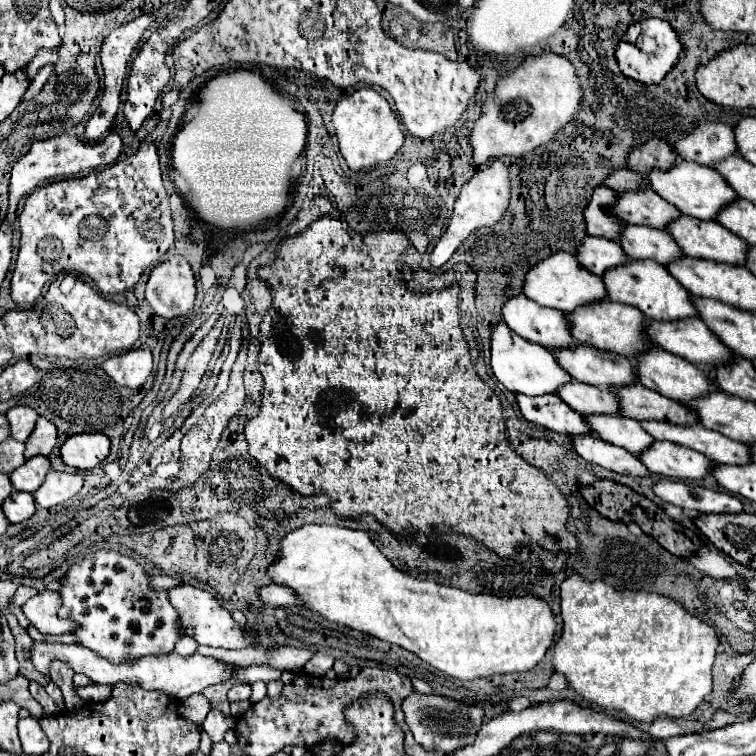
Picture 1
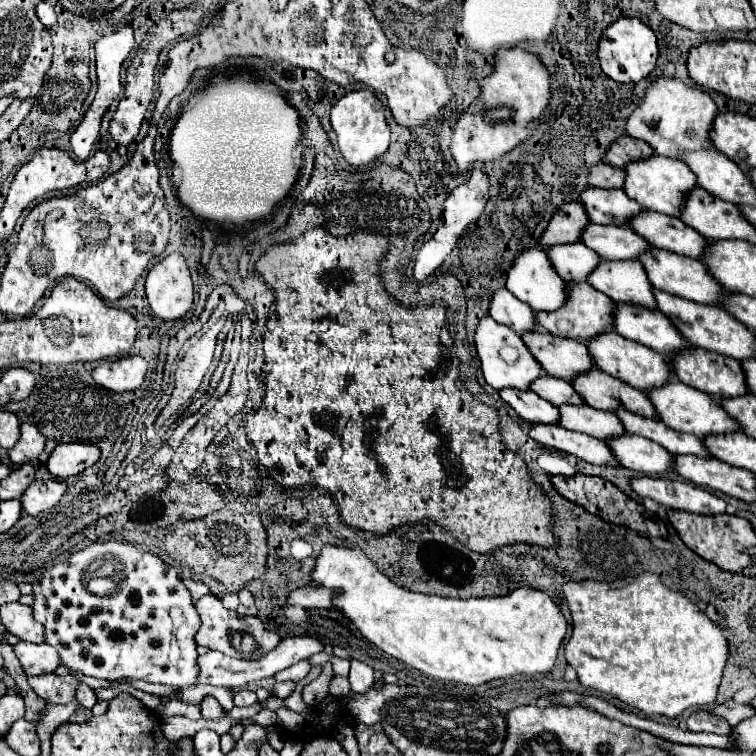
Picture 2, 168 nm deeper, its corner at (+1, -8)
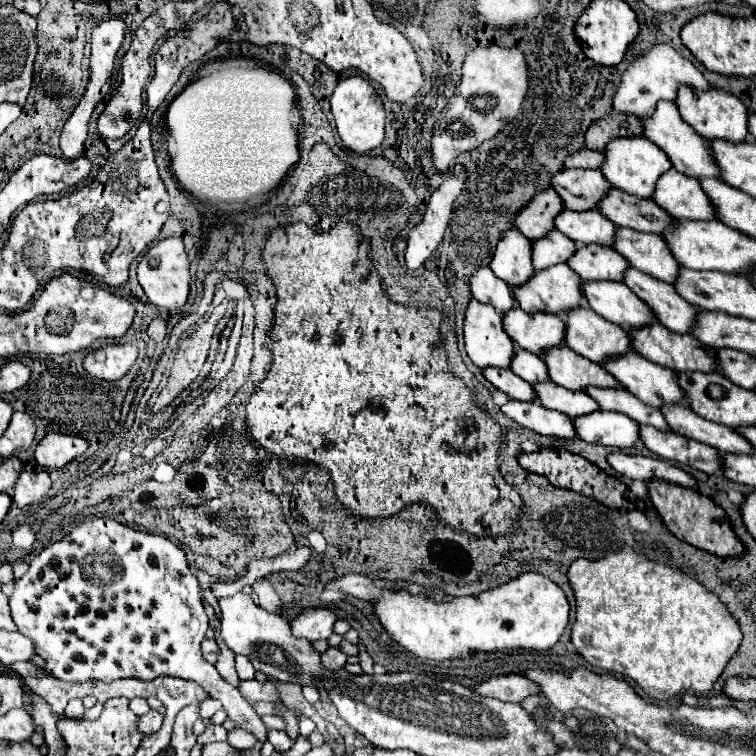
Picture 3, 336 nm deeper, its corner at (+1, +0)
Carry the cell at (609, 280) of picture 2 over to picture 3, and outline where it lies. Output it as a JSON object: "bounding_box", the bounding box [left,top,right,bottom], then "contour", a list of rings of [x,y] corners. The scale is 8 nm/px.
{"bounding_box":[567,243,629,281],"contour":[[[599,243],[581,245],[571,259],[567,259],[567,265],[583,281],[621,281],[623,271],[629,267],[613,247]]]}

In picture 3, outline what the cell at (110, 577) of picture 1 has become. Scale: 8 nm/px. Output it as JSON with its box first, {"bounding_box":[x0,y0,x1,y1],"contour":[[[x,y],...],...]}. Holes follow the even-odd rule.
{"bounding_box":[9,517,267,743],"contour":[[[91,517],[81,521],[65,535],[61,541],[51,543],[29,563],[27,573],[15,581],[13,595],[9,597],[9,607],[19,633],[33,641],[35,655],[45,659],[45,669],[61,681],[105,681],[135,677],[141,681],[151,681],[159,675],[171,675],[181,679],[191,679],[201,685],[211,697],[223,703],[227,715],[237,721],[243,729],[251,731],[259,743],[267,741],[267,729],[261,717],[253,711],[251,703],[241,697],[241,693],[223,681],[217,669],[207,663],[199,651],[199,645],[207,631],[207,615],[201,601],[201,587],[191,573],[185,553],[181,547],[171,543],[167,537],[147,531],[131,529],[111,517]],[[99,555],[111,555],[111,567],[103,573],[89,573],[91,563]]]}

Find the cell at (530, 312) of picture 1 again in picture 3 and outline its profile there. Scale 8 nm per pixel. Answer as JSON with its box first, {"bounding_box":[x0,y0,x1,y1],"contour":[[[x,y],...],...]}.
{"bounding_box":[469,267,515,313],"contour":[[[479,267],[469,277],[469,289],[471,289],[473,299],[493,305],[499,313],[509,311],[515,305],[511,287],[507,283],[503,283],[499,277],[495,277],[489,267]]]}

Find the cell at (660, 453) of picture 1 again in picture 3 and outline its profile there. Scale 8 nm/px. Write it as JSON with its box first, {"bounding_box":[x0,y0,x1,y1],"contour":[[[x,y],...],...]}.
{"bounding_box":[573,411,639,449],"contour":[[[593,411],[573,419],[575,435],[589,443],[629,449],[639,439],[639,425],[623,413]]]}

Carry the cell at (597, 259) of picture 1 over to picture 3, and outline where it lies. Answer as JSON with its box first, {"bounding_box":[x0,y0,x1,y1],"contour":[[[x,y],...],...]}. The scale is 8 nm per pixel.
{"bounding_box":[531,231,575,271],"contour":[[[549,231],[549,235],[535,239],[531,243],[531,259],[533,259],[533,269],[541,271],[557,263],[565,263],[573,253],[575,253],[575,243],[567,239],[561,231]]]}

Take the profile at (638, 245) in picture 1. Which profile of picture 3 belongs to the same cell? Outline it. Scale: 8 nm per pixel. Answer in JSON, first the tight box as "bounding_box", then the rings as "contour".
{"bounding_box":[555,209,615,245],"contour":[[[563,209],[555,217],[555,229],[565,233],[577,245],[587,243],[611,245],[611,239],[615,235],[615,225],[609,219],[603,219],[603,215],[599,215],[599,209],[589,211]]]}

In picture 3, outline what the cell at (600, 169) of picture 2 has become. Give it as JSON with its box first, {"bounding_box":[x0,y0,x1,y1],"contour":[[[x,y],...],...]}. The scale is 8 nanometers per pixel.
{"bounding_box":[563,149,603,169],"contour":[[[581,149],[571,153],[565,161],[563,167],[581,167],[581,169],[599,169],[603,163],[603,153],[601,151],[593,151],[593,149]]]}

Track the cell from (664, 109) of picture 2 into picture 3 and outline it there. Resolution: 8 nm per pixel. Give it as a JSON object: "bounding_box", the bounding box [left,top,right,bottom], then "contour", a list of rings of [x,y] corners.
{"bounding_box":[613,43,709,117],"contour":[[[657,43],[645,55],[639,55],[629,63],[629,67],[621,75],[621,83],[613,95],[613,107],[617,111],[627,111],[637,117],[649,115],[655,109],[655,103],[659,99],[675,101],[675,87],[679,87],[679,83],[687,83],[689,87],[695,87],[695,89],[709,87],[703,73],[687,57],[683,57],[679,51],[675,51],[669,43]]]}

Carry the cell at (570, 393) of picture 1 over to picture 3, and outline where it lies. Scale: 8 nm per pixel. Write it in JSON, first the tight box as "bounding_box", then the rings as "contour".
{"bounding_box":[509,347,549,383],"contour":[[[517,347],[509,369],[527,383],[537,383],[537,381],[549,379],[543,359],[539,355],[531,355],[531,351],[523,351],[521,347]]]}

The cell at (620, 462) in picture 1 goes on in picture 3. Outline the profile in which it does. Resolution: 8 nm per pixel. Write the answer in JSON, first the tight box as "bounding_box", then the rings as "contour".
{"bounding_box":[501,399,575,439],"contour":[[[509,399],[505,405],[501,405],[501,411],[517,421],[519,425],[541,433],[541,435],[555,435],[571,439],[575,437],[575,429],[571,427],[571,419],[559,411],[545,409],[539,401],[517,401]]]}

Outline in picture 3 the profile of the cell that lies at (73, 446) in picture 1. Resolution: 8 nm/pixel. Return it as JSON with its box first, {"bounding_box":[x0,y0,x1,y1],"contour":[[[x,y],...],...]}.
{"bounding_box":[35,433,87,469],"contour":[[[47,433],[37,449],[35,449],[35,461],[41,467],[53,467],[59,469],[73,461],[77,455],[81,455],[87,449],[87,441],[81,437],[71,437],[63,433]]]}

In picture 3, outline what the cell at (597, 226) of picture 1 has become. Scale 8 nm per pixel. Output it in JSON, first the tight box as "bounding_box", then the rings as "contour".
{"bounding_box":[515,189,561,241],"contour":[[[551,189],[535,193],[535,197],[515,215],[515,227],[531,241],[547,235],[555,225],[553,219],[561,211],[559,197]]]}

